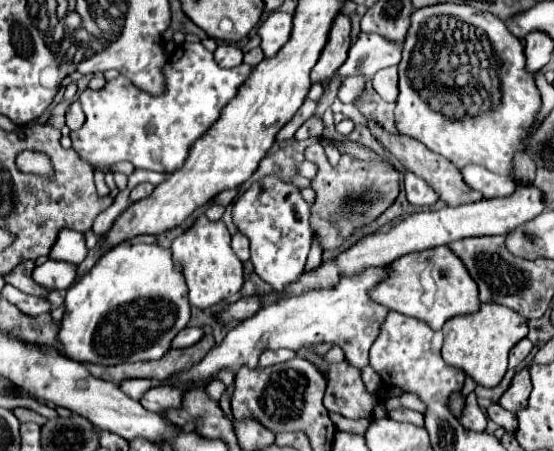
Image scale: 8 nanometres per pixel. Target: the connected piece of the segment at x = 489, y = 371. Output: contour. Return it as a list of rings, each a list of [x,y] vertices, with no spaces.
[[[481,304],[473,314],[453,316],[445,322],[443,334],[443,358],[451,366],[459,366],[481,386],[497,386],[507,370],[507,354],[513,344],[525,338],[529,332],[527,320],[511,308],[499,304]]]

